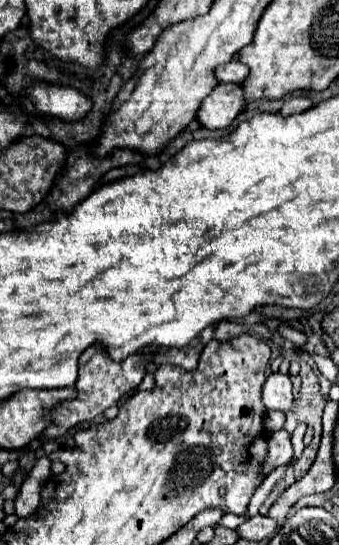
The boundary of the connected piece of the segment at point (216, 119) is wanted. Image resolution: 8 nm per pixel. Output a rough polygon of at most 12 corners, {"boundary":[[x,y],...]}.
{"boundary":[[218,84],[200,104],[202,128],[220,130],[244,108],[240,84]]}

